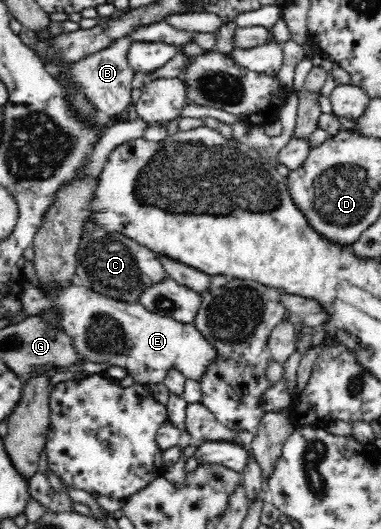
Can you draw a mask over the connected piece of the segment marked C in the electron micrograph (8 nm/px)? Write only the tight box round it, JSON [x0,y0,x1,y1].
[75,226,165,304]

